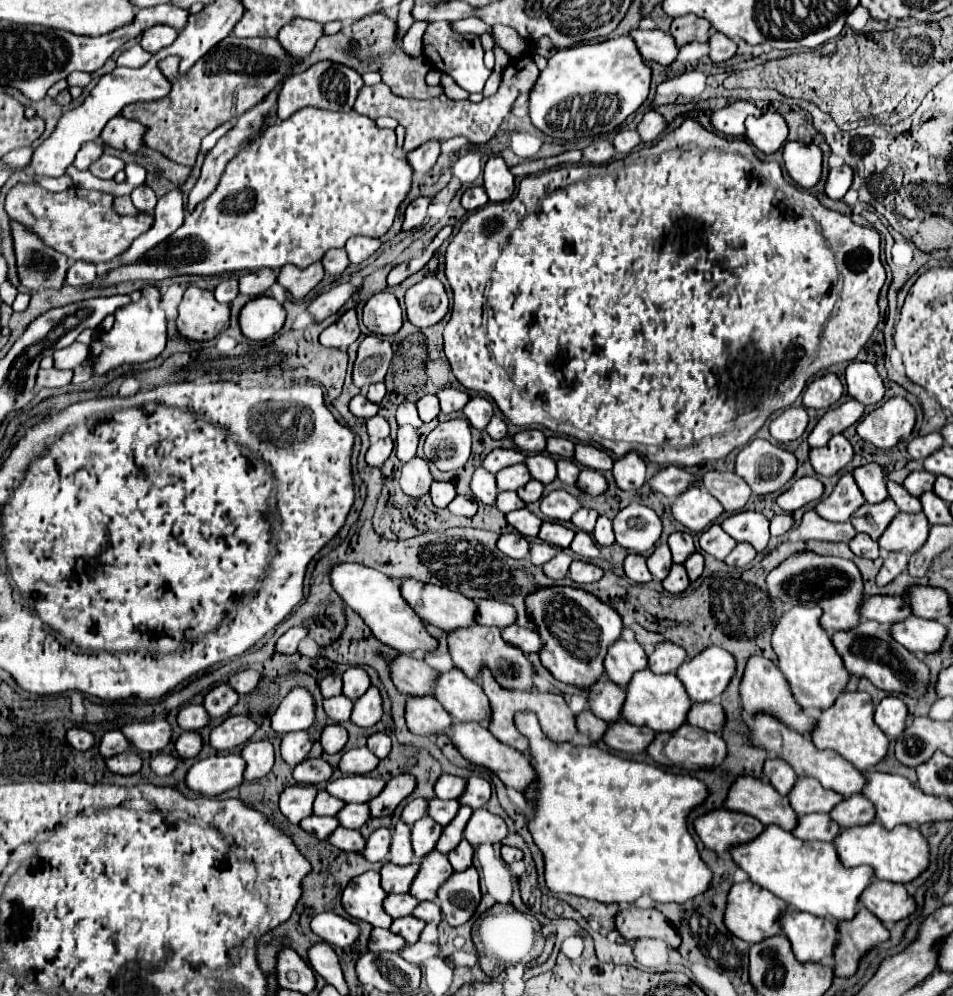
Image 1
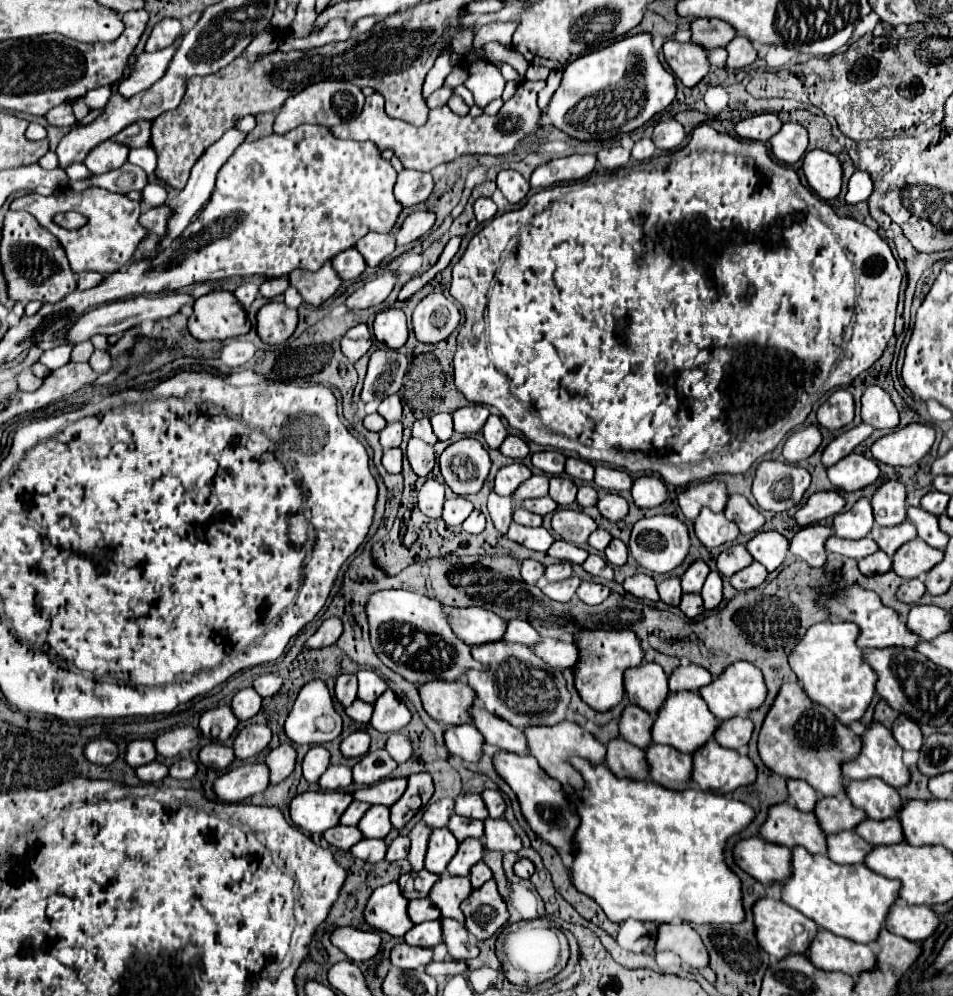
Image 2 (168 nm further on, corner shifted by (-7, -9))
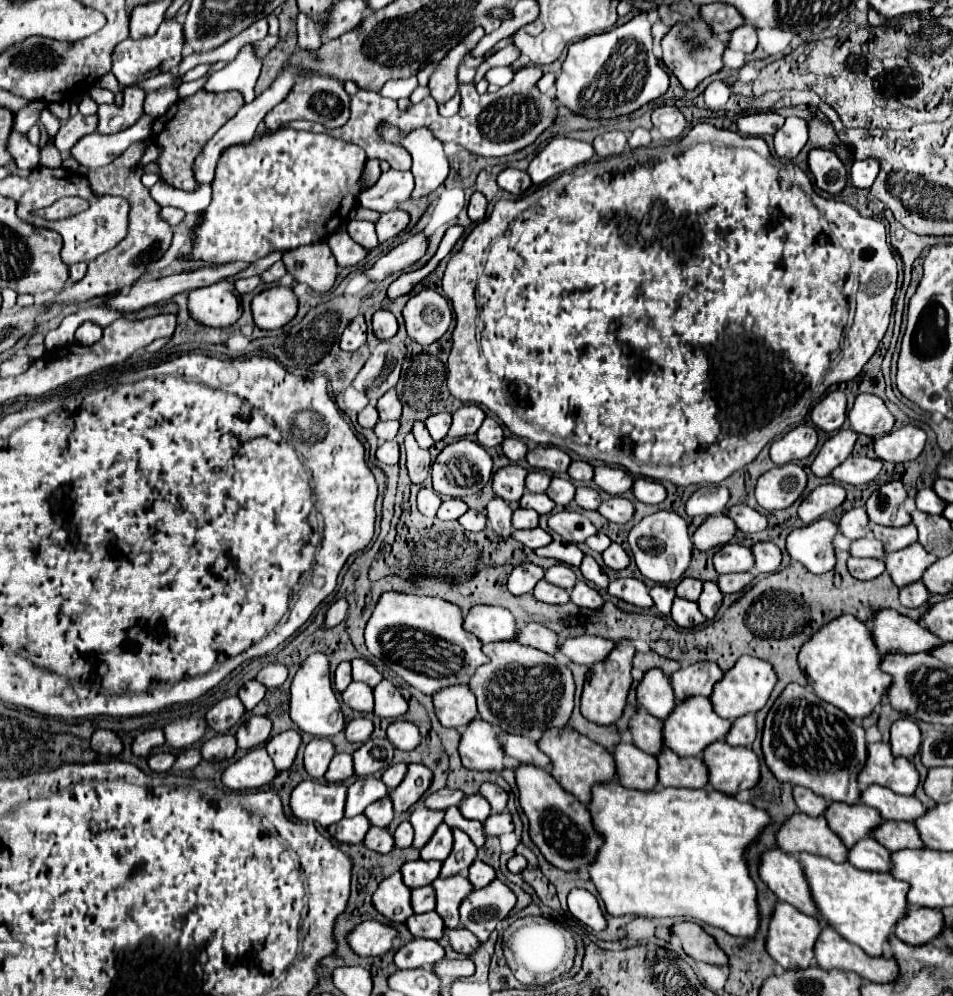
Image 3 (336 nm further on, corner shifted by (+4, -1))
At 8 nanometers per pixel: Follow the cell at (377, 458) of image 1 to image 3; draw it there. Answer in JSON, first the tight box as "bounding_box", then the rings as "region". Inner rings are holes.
{"bounding_box":[377,442,399,464],"region":[[[383,442],[377,448],[377,460],[383,464],[397,464],[399,462],[399,444],[397,442]]]}

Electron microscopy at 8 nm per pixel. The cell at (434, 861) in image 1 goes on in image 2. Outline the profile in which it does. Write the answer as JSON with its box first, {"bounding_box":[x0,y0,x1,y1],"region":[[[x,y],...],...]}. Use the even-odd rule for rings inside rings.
{"bounding_box":[428,874,472,922],"region":[[[442,874],[438,884],[434,884],[434,888],[430,890],[428,898],[432,900],[434,906],[440,908],[442,916],[448,916],[448,918],[454,918],[458,922],[464,922],[460,902],[470,896],[470,890],[472,890],[470,878]]]}

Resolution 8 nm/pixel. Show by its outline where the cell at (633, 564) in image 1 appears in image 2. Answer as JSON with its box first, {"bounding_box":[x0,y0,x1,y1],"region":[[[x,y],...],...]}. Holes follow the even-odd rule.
{"bounding_box":[622,574,658,602],"region":[[[634,574],[630,578],[624,580],[622,584],[626,588],[626,592],[634,594],[636,598],[642,598],[642,600],[652,600],[652,602],[658,602],[658,592],[656,592],[656,582],[648,576],[648,574]]]}

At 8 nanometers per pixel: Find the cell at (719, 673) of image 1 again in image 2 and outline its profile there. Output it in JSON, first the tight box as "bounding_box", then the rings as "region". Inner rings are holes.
{"bounding_box":[698,660,766,722],"region":[[[742,660],[742,662],[730,664],[730,668],[726,668],[718,678],[706,684],[706,688],[700,688],[698,694],[702,696],[702,700],[706,700],[706,704],[710,706],[710,712],[722,722],[732,716],[748,714],[750,710],[758,708],[766,698],[766,686],[764,686],[762,672],[754,664]]]}

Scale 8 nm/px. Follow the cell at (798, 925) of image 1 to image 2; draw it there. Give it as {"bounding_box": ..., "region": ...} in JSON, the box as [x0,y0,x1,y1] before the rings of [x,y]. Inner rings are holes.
{"bounding_box":[808,930,876,976],"region":[[[818,930],[818,936],[814,936],[810,942],[808,958],[816,968],[838,970],[850,976],[858,976],[860,972],[872,970],[876,966],[872,946],[854,944],[852,940],[834,936],[826,930]]]}

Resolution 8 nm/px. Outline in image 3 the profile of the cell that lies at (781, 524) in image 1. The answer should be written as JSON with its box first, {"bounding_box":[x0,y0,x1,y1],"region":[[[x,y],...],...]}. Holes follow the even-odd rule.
{"bounding_box":[787,520,837,574],"region":[[[817,520],[803,528],[795,528],[787,538],[791,560],[801,562],[813,574],[825,574],[835,568],[833,538],[837,526],[831,520]]]}

